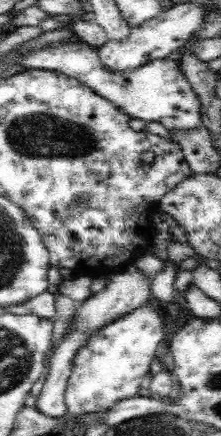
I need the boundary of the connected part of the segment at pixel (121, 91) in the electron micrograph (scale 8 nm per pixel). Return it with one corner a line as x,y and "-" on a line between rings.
80,42
78,45
45,48
41,52
27,54
19,64
31,69
59,71
95,91
95,94
106,98
131,118
141,118
145,122
159,122
170,132
195,130
203,125
200,113
200,102
190,89
187,80
178,69
176,61
153,60
149,64
127,70
127,72
107,72
99,64
95,48

